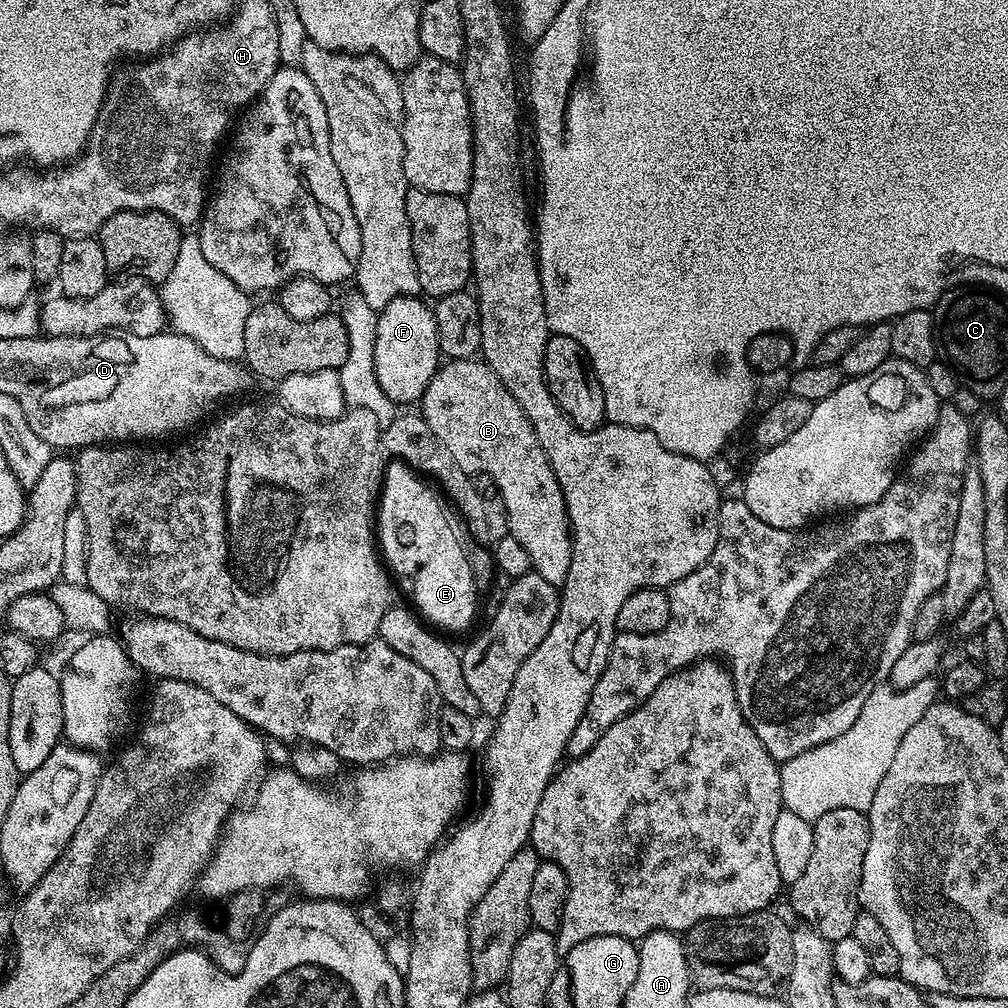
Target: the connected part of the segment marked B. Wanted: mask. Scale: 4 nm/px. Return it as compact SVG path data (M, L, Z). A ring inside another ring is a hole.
M449 359L437 368L430 386L424 391L423 404L424 421L444 443L454 462L458 462L462 470L489 476L496 483L496 489L500 491L500 497L504 499L506 506L509 533L518 538L526 554L530 554L532 571L546 578L546 582L563 586L566 574L570 574L572 557L572 530L568 527L566 502L558 486L558 478L554 478L554 470L550 466L548 456L542 450L526 414L522 414L522 406L514 402L510 390L506 390L506 386L502 386L492 369L479 359Z

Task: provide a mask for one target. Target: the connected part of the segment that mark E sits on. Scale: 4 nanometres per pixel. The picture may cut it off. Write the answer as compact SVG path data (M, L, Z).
M403 462L385 467L378 501L378 544L387 567L397 577L405 576L412 583L419 615L437 629L460 632L470 627L476 616L478 593L470 574L470 562L466 562L466 554L458 546L457 529L452 528L444 513L445 501L431 483L423 482L428 483Z

